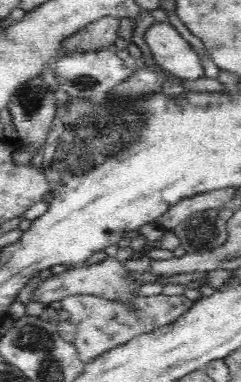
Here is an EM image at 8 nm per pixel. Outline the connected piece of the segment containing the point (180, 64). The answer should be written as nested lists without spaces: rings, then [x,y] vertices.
[[[170,22],[152,24],[144,34],[144,41],[152,51],[156,65],[164,71],[180,80],[204,78],[204,67],[198,54]]]

